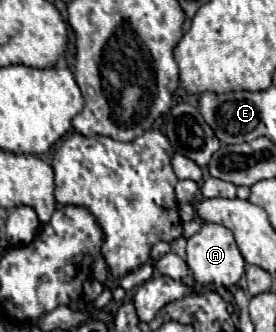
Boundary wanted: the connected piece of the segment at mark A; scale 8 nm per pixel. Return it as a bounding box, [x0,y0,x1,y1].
[187,223,245,287]

